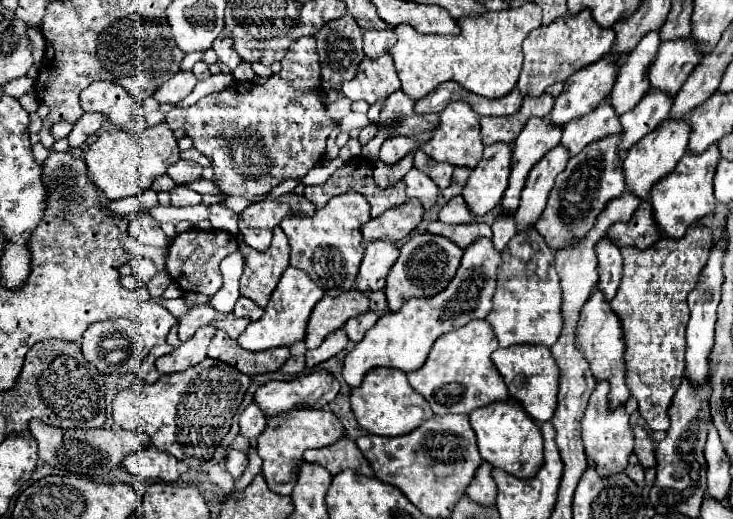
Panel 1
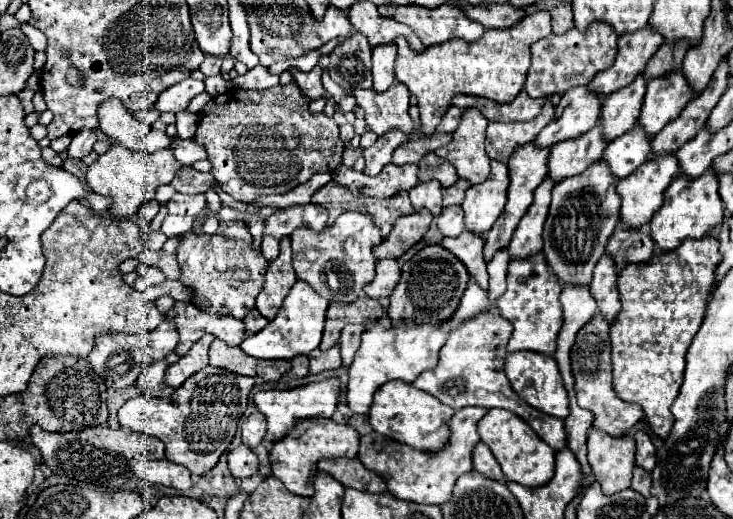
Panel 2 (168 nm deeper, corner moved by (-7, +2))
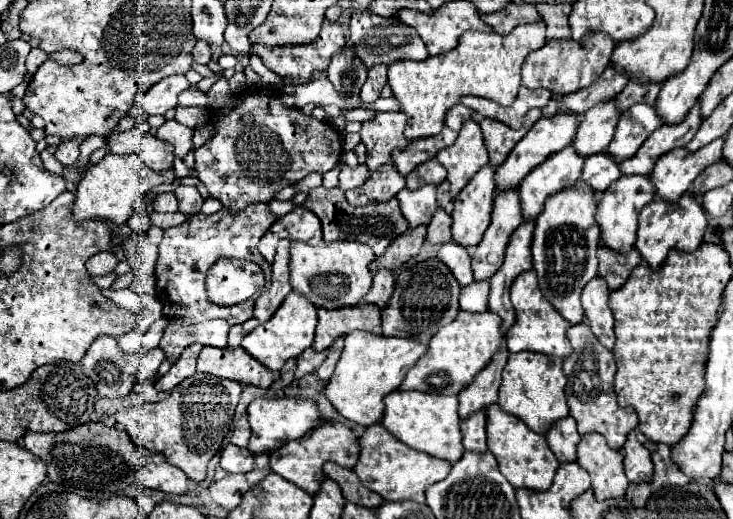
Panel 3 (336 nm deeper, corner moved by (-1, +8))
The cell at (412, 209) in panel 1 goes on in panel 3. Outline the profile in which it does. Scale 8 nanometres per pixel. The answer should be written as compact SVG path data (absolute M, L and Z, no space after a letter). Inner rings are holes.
M419 226L419 228L407 230L403 236L397 236L393 240L393 244L387 248L387 252L381 258L375 258L371 262L369 270L371 272L377 272L381 268L395 270L395 268L407 264L413 256L419 254L419 248L421 248L421 244L425 240L425 234L427 234L427 228Z

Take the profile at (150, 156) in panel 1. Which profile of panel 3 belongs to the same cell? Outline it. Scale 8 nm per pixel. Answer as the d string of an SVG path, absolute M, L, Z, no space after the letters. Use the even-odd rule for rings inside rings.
M109 152L109 154L105 154L105 158L99 164L89 166L87 174L79 182L77 192L75 192L73 218L75 220L101 218L101 220L109 220L117 226L123 226L129 220L131 212L133 212L135 200L143 198L153 186L167 184L167 182L175 182L175 172L173 170L167 170L165 174L159 176L157 172L153 172L149 166L145 166L133 154L119 156L119 154Z

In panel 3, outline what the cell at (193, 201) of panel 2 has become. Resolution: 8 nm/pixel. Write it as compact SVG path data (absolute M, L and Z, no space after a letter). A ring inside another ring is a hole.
M173 192L159 194L153 200L153 210L155 212L177 212L177 198L175 198L175 194Z

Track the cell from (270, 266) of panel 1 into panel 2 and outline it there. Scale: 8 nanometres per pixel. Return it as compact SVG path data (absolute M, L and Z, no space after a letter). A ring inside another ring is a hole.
M281 238L279 246L281 246L279 256L273 262L269 262L269 266L265 270L263 290L257 296L257 310L269 320L275 318L275 312L279 310L283 298L287 296L289 288L297 280L295 270L291 266L291 242L289 242L289 238Z

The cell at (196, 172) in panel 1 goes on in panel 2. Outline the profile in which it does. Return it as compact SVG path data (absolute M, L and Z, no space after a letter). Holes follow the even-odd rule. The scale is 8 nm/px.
M181 166L179 174L171 180L171 186L177 192L183 194L197 194L197 192L207 192L215 184L215 178L211 178L211 172L199 172L191 166Z

